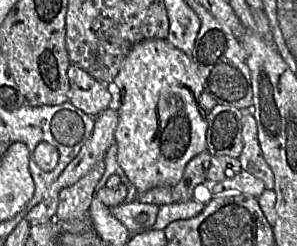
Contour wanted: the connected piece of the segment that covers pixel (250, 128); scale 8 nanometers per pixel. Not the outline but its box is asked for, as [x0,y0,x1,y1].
[238,109,274,189]

